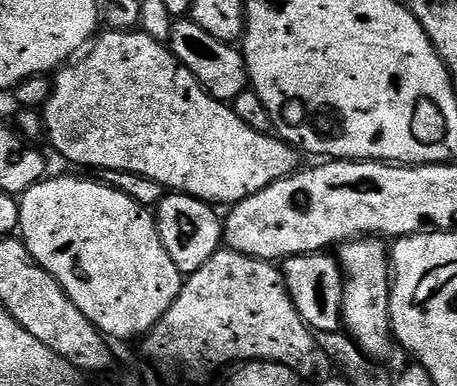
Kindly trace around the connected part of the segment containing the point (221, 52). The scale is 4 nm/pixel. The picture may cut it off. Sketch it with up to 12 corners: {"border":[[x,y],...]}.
{"border":[[174,20],[167,45],[215,100],[250,88],[244,52]]}

